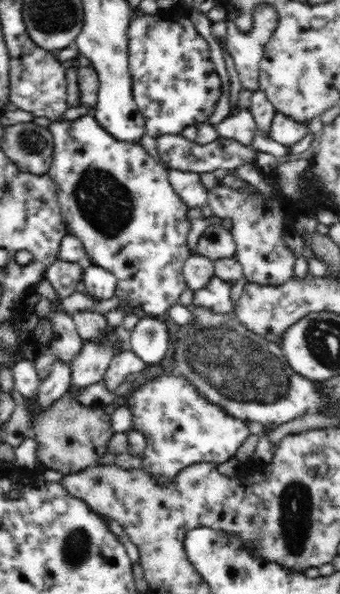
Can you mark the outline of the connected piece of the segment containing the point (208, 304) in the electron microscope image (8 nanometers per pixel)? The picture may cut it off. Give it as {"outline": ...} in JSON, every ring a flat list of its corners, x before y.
{"outline":[[214,274,205,288,194,291,192,305,215,314,233,313,234,306,229,293,231,286,232,283,221,280]]}

